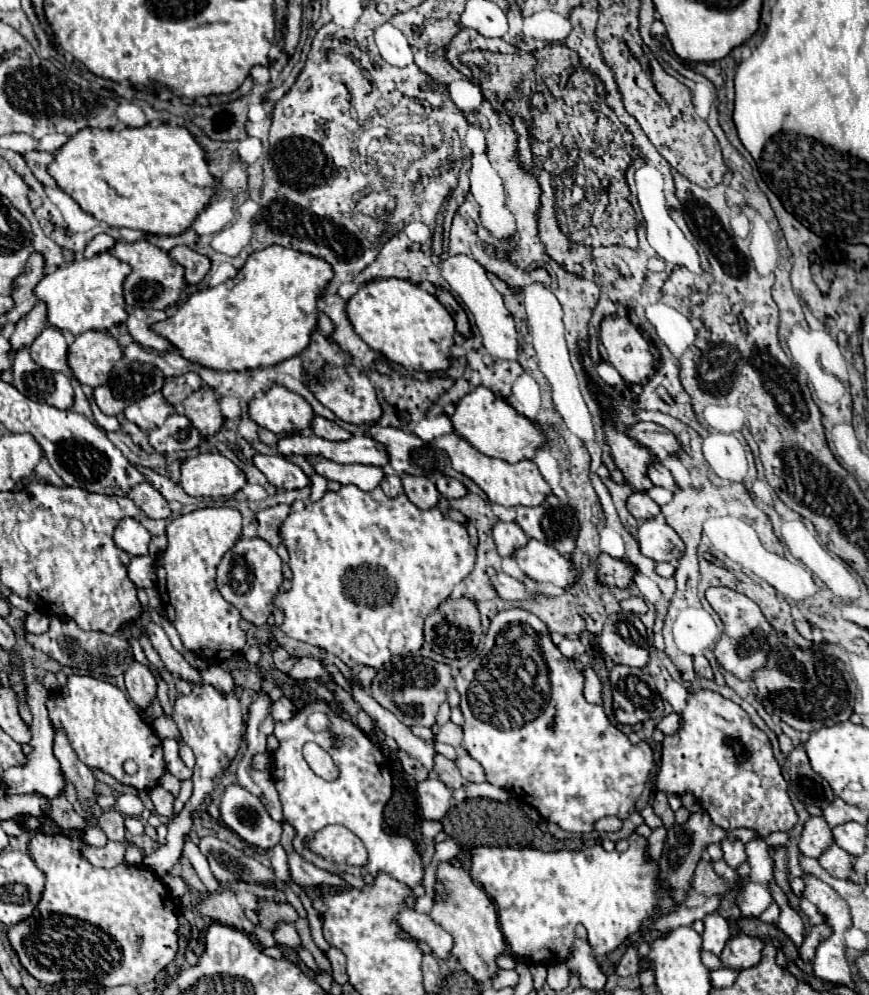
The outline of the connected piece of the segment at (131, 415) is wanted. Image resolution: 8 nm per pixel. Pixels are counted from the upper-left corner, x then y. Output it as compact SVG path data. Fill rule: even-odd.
M153 393L145 399L139 399L137 403L129 405L123 411L123 417L135 423L141 431L149 431L153 427L161 427L163 421L173 413L173 407L165 403L161 393Z

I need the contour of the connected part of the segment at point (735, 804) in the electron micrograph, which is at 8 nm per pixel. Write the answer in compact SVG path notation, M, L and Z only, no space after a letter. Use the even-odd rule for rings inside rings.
M699 689L689 695L687 707L679 711L679 717L679 731L665 737L663 761L655 779L659 791L679 797L691 793L701 803L701 809L709 813L711 821L725 831L747 827L757 831L759 837L767 837L775 831L789 831L797 823L795 809L787 795L787 783L781 775L777 759L773 757L771 743L767 735L751 723L749 715L737 703L721 697L711 689Z

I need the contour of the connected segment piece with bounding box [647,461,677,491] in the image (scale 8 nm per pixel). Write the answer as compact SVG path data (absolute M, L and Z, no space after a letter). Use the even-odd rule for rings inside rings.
M655 461L653 465L649 465L647 475L649 475L649 479L653 481L653 485L665 487L665 489L669 489L669 491L675 491L675 489L677 489L677 485L675 485L675 481L673 481L671 471L669 471L665 465L657 463L657 461Z

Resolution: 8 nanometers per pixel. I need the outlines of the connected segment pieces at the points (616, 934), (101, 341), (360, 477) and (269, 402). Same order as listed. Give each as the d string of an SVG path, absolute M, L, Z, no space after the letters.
M633 833L629 837L629 849L619 853L619 851L611 851L607 853L601 845L593 845L593 847L587 847L587 849L581 849L581 851L551 851L551 853L545 853L545 851L539 851L539 849L533 849L533 847L477 847L473 849L471 853L471 877L485 889L485 893L495 901L497 905L497 915L499 915L499 925L501 925L501 933L505 937L505 943L507 947L511 949L513 955L517 957L529 957L529 959L523 959L527 961L529 965L549 965L549 963L565 963L565 959L569 959L569 951L573 951L573 939L575 939L575 927L577 925L583 925L587 929L587 939L589 939L589 945L593 947L593 957L601 957L601 955L607 955L609 951L617 949L629 935L637 933L643 925L645 919L649 917L657 917L657 911L673 911L675 909L675 901L665 897L661 893L661 897L657 899L657 885L655 885L655 879L657 879L657 863L655 861L649 861L647 859L647 853L645 853L645 847L647 847L647 839L639 837L637 833Z
M87 331L73 339L67 351L67 367L81 385L99 387L121 359L121 347L101 331Z
M307 457L307 461L313 465L315 473L325 477L327 481L337 481L341 485L355 485L361 487L361 491L373 491L373 487L381 485L381 479L385 477L383 467L373 465L339 465L323 457Z
M273 385L269 391L263 391L263 395L249 401L249 417L259 427L285 435L309 429L313 409L301 395L283 385Z

